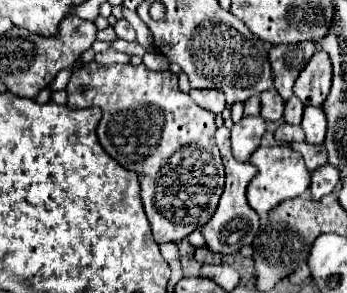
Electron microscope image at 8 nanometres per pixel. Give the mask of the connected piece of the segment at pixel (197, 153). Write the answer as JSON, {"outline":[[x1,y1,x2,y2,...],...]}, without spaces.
{"outline":[[96,61,74,69,68,85,68,107,88,109,100,107,102,119,98,123,98,141,106,153,124,169,134,171,142,185,142,203,152,225,156,243,182,241,192,231,200,229,216,211,218,199,224,191,224,165,214,141,214,113,196,105,188,93,178,89,178,77,172,71,150,71,146,65,98,65]]}

